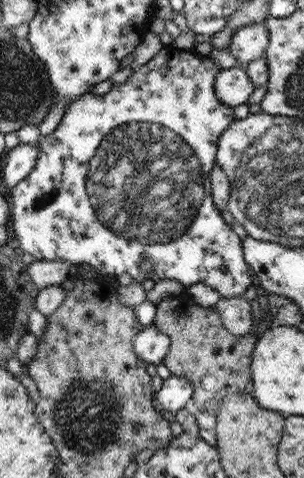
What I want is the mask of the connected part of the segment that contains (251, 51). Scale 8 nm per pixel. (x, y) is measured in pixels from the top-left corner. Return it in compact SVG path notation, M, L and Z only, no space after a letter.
M264 22L240 27L230 41L230 53L238 60L238 65L247 66L265 54L269 43L269 32Z

